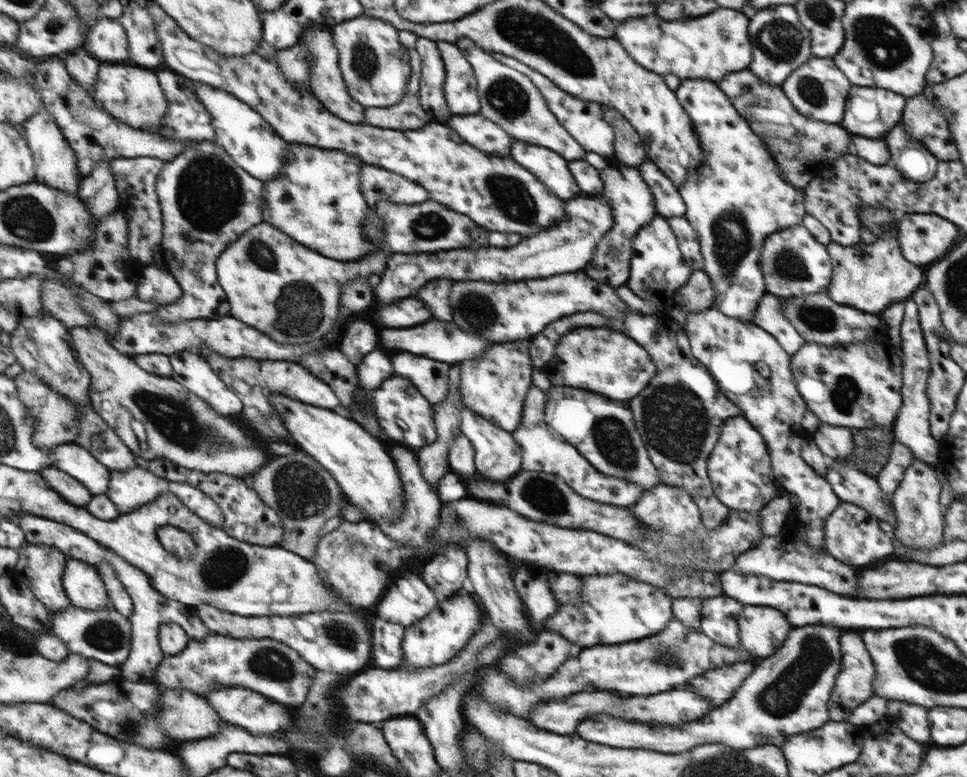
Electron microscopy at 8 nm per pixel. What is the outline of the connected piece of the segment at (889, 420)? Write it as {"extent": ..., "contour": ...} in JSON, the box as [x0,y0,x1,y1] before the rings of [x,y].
{"extent":[792,334,904,430],"contour":[[[879,334],[865,343],[828,347],[804,343],[792,356],[798,392],[821,424],[850,430],[892,429],[903,406],[904,368],[898,348],[887,346]]]}

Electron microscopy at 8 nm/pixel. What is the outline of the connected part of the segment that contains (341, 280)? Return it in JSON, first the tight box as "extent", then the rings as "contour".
{"extent":[217,222,388,344],"contour":[[[266,222],[254,226],[242,235],[240,240],[229,245],[217,267],[222,286],[229,293],[234,317],[248,324],[252,322],[258,330],[282,344],[308,344],[324,339],[336,327],[346,284],[352,283],[354,278],[368,278],[368,274],[376,273],[382,276],[388,266],[388,256],[374,251],[356,261],[346,262],[326,256],[325,253],[320,254],[316,250],[308,248],[293,236]]]}

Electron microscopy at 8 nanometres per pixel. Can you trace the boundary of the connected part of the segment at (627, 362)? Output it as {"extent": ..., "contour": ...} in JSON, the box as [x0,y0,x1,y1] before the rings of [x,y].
{"extent":[540,326,657,402],"contour":[[[578,326],[560,335],[554,356],[540,369],[553,386],[574,386],[628,402],[649,386],[657,365],[650,352],[628,333],[604,326]]]}

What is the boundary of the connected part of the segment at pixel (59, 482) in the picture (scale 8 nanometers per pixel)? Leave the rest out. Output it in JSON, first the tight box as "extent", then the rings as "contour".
{"extent":[41,468,94,508],"contour":[[[48,468],[41,474],[71,504],[87,508],[94,499],[94,493],[81,480],[64,472],[64,470],[60,470],[60,468]]]}

